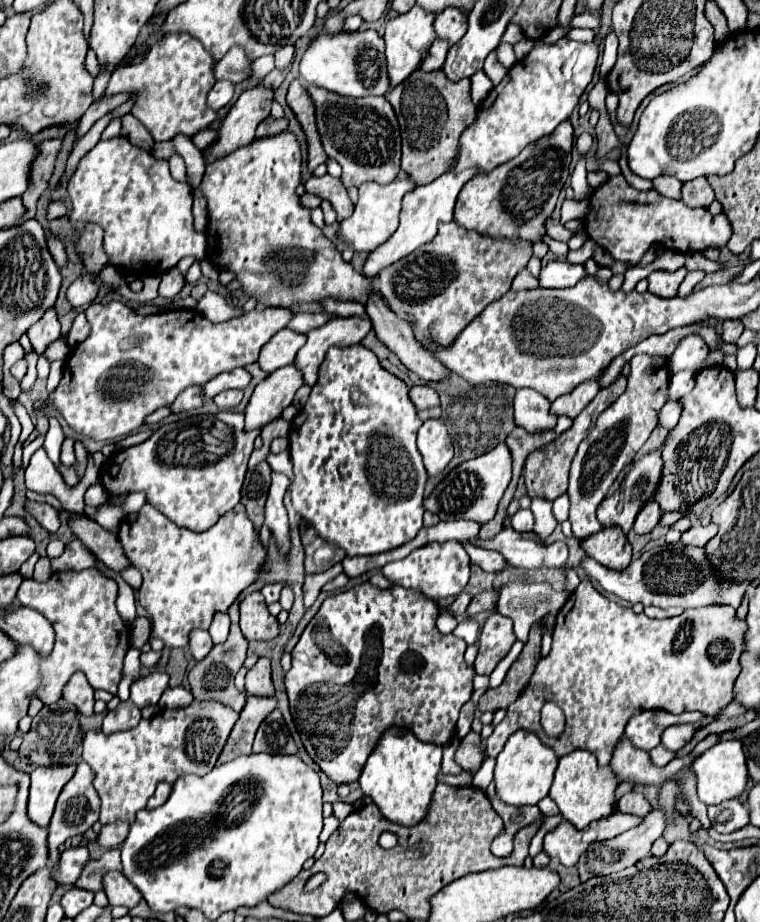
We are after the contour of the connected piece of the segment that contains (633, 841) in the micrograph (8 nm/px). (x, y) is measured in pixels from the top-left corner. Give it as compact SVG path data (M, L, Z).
M652 810L652 814L648 814L640 826L632 828L632 830L626 830L622 832L620 836L608 840L608 842L596 842L592 846L588 846L588 850L580 856L576 868L578 868L578 876L580 876L580 882L586 882L594 876L608 876L612 872L618 872L618 870L624 870L632 864L636 864L640 858L648 856L650 854L650 846L656 838L662 836L666 828L666 820L664 820L664 812L662 810Z

